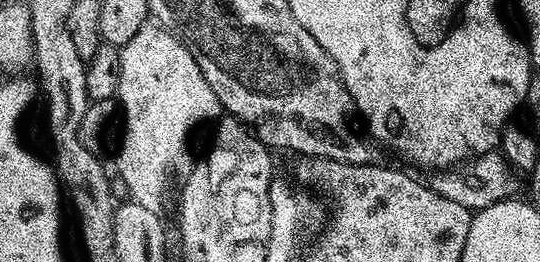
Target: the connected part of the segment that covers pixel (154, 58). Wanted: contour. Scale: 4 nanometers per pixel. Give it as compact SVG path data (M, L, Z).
M159 25L138 29L131 41L120 48L118 103L119 99L124 106L124 140L116 155L116 171L131 202L159 212L168 174L188 151L188 134L203 119L215 120L222 111L220 102L202 77L198 61L190 57L190 49Z

